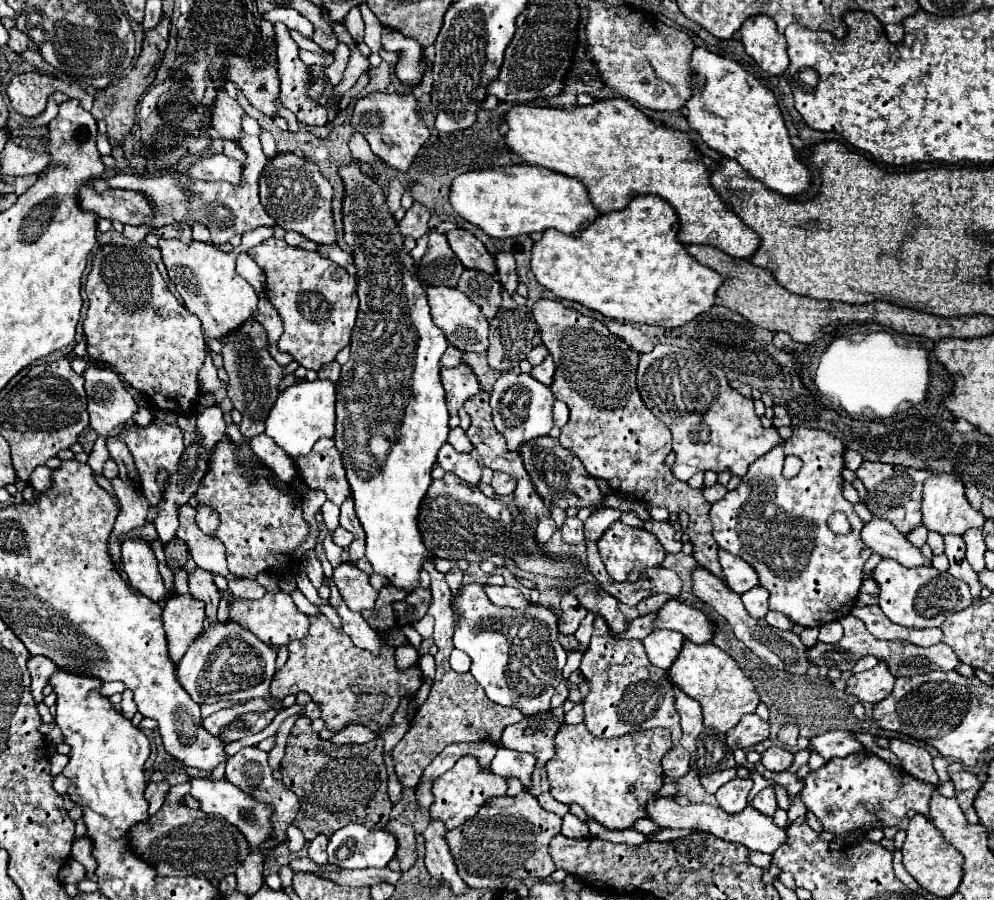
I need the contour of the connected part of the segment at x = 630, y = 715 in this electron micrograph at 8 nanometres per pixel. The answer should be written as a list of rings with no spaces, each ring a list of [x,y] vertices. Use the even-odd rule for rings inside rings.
[[[596,617],[594,633],[588,651],[582,657],[580,671],[590,683],[590,693],[584,699],[584,723],[592,735],[620,737],[634,731],[666,727],[672,733],[672,749],[662,759],[662,769],[668,781],[676,783],[690,767],[690,755],[680,745],[680,715],[674,703],[674,685],[666,671],[654,667],[638,639],[614,639],[606,629],[604,619]]]

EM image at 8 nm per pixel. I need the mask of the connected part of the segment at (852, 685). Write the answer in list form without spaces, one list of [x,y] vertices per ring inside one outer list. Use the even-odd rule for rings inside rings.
[[[878,661],[876,667],[864,673],[856,673],[848,679],[848,693],[856,695],[862,701],[878,703],[880,699],[886,699],[892,695],[896,677],[888,671],[888,665],[884,661]]]

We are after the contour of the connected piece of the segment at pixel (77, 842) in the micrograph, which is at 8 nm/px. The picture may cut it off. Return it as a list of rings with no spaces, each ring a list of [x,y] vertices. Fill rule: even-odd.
[[[88,835],[74,839],[74,843],[72,843],[72,859],[76,859],[78,863],[84,865],[84,869],[86,869],[86,879],[94,877],[94,871],[96,871],[96,867],[98,867],[92,851],[94,851],[94,843],[92,843],[92,839],[90,839]]]

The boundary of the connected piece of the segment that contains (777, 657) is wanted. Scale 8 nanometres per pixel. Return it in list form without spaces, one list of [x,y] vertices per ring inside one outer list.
[[[706,569],[694,571],[692,577],[694,577],[694,593],[696,593],[696,597],[700,597],[704,603],[712,605],[730,623],[730,627],[734,629],[736,637],[740,641],[744,641],[746,647],[752,649],[760,659],[764,659],[768,665],[772,665],[776,669],[782,669],[782,671],[788,671],[788,673],[802,675],[802,673],[808,671],[806,647],[802,645],[798,635],[794,635],[792,631],[774,629],[772,625],[768,625],[766,619],[752,619],[748,615],[748,611],[744,609],[740,595],[736,595],[734,591],[728,591],[728,585],[724,581],[720,581],[718,577],[712,577],[712,573],[708,573]]]

